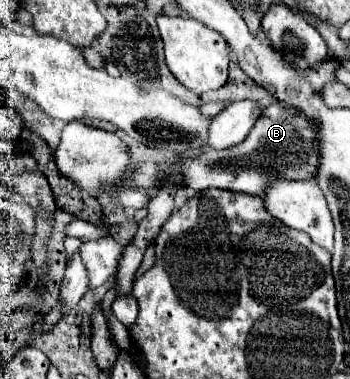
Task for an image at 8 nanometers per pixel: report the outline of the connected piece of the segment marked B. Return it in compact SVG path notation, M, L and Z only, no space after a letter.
M273 101L263 107L261 119L253 125L251 133L243 143L225 151L209 151L209 155L187 157L183 165L183 187L203 191L209 187L239 191L247 195L265 195L269 183L287 181L311 181L319 169L319 129L309 123L297 109L287 107L281 101Z

